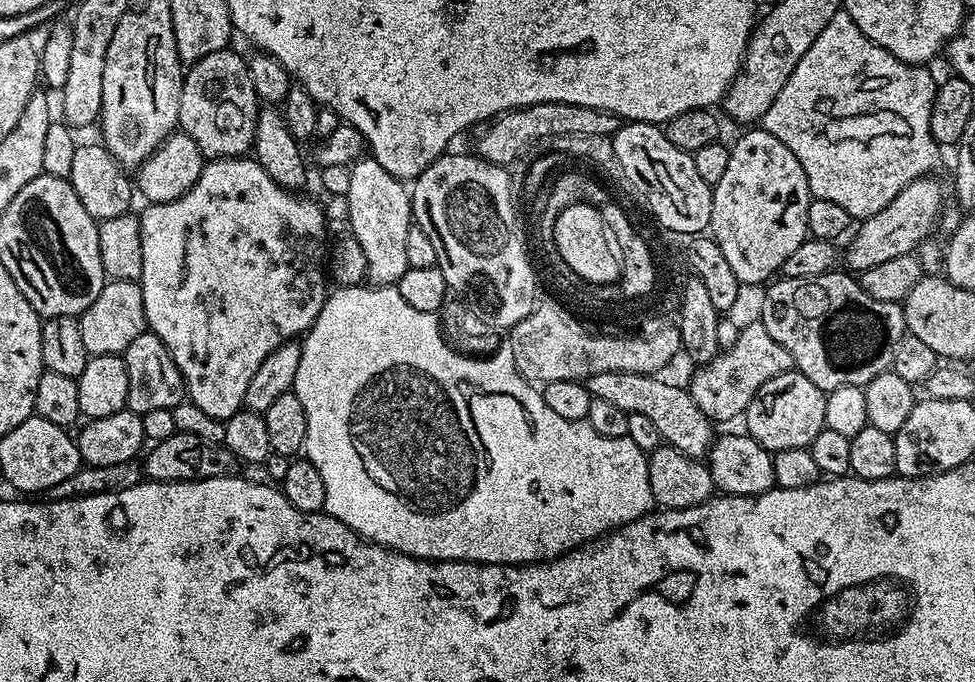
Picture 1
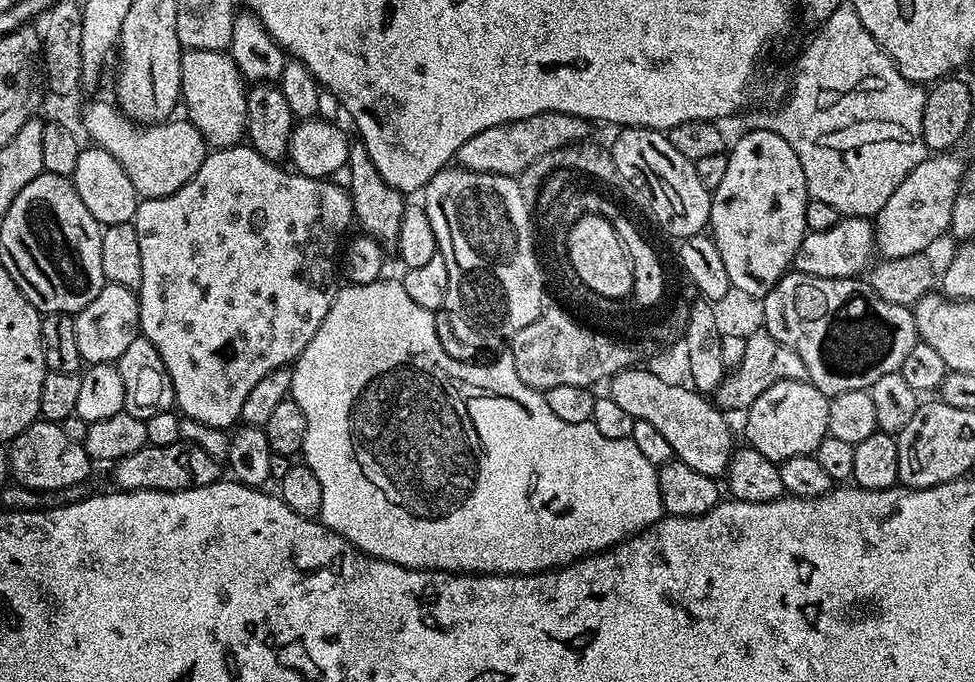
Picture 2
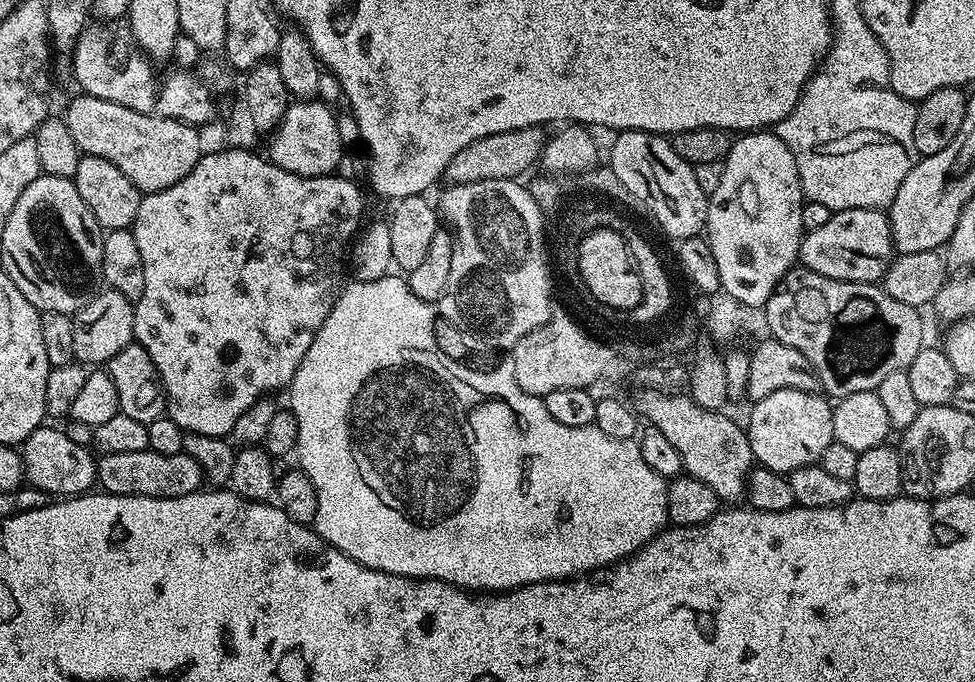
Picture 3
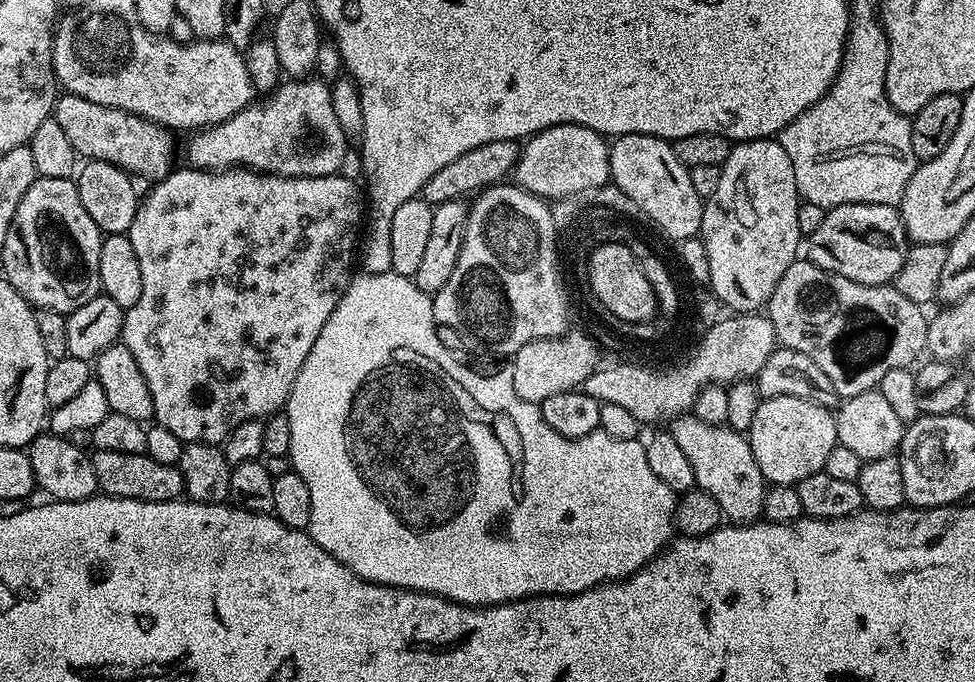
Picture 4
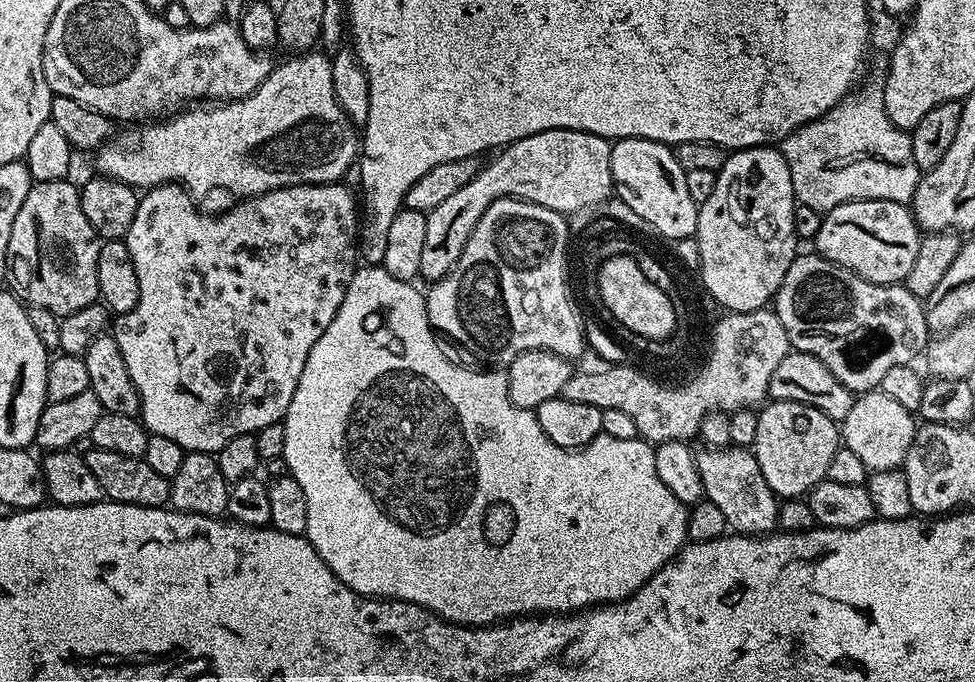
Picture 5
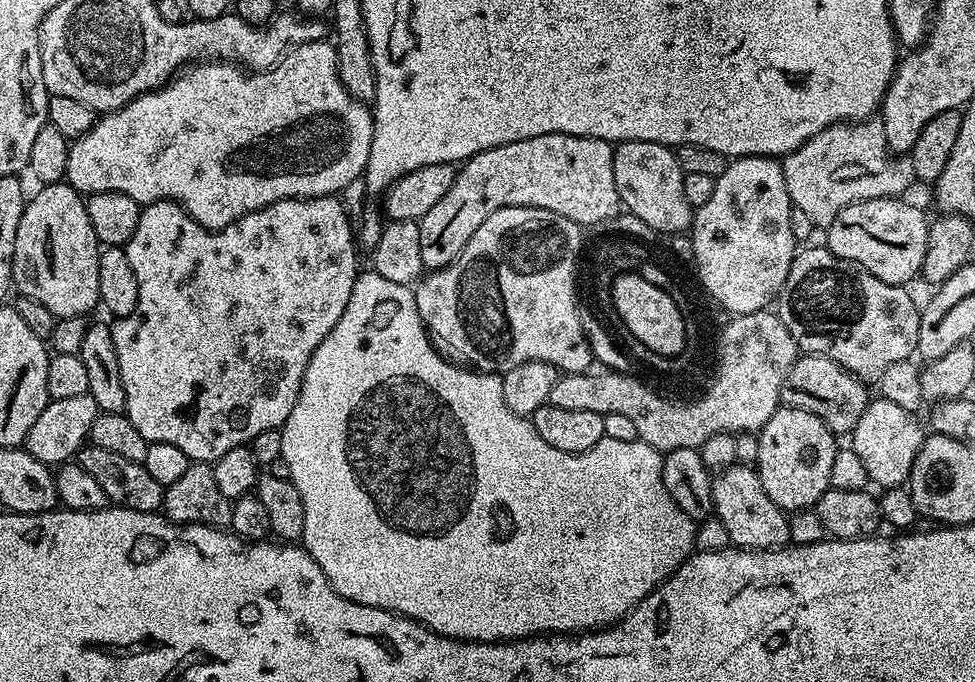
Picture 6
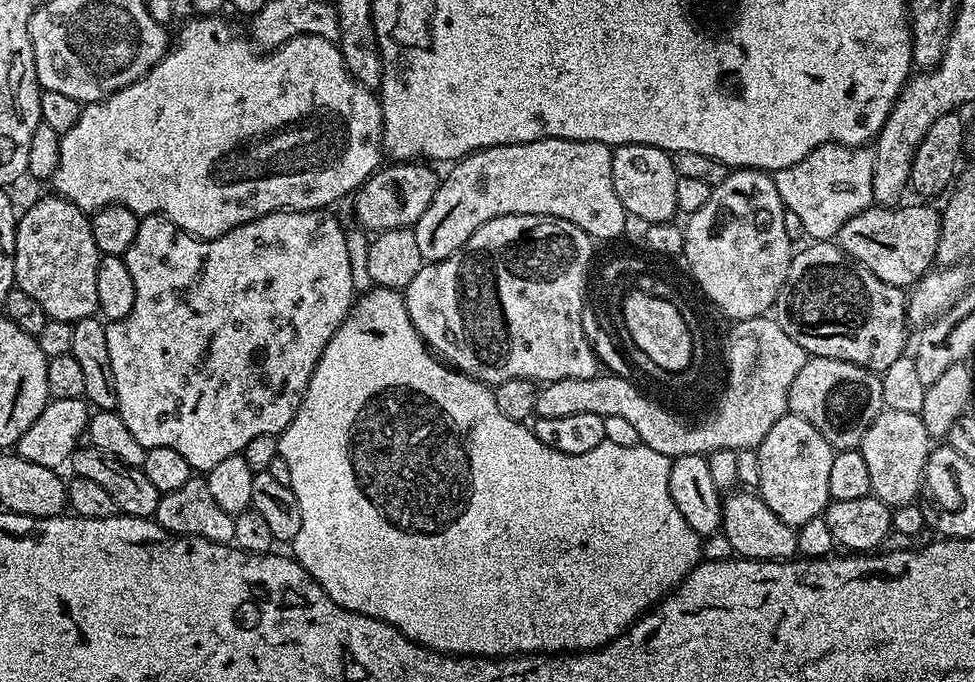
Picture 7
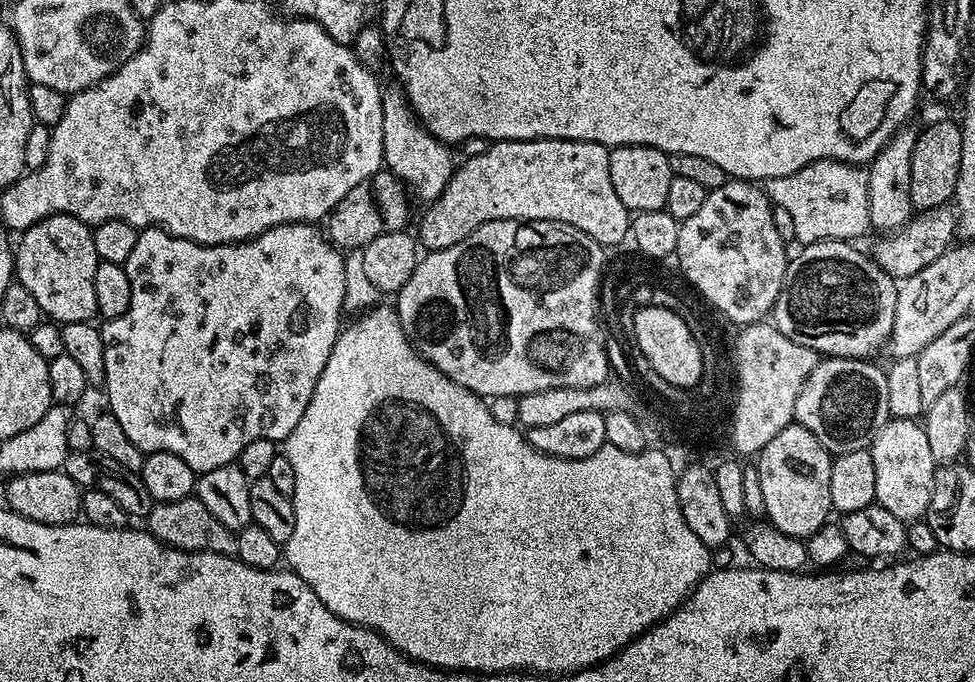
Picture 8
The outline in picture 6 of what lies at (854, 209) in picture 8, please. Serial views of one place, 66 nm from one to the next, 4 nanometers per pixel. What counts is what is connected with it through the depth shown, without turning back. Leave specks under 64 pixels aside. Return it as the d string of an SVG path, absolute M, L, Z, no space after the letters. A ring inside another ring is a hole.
M869 118L859 122L832 124L826 130L814 134L814 138L798 146L798 150L783 157L782 167L792 207L807 213L815 226L827 226L834 222L834 218L838 218L841 210L854 202L873 200L879 196L899 197L903 193L900 191L904 188L906 168L896 160L899 159L893 158L889 153L883 123L879 119Z

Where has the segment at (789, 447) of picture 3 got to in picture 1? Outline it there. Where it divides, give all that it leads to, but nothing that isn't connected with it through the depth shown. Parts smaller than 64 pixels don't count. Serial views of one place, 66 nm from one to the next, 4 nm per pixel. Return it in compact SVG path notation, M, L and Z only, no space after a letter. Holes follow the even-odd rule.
M798 371L783 372L770 382L766 382L754 394L750 406L745 410L742 423L747 435L753 436L767 452L778 453L782 450L807 448L818 438L824 427L826 418L826 393L810 378L806 378Z

